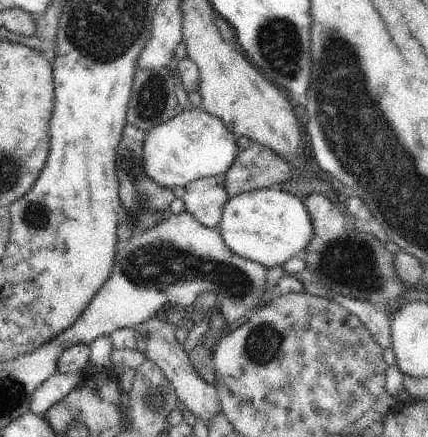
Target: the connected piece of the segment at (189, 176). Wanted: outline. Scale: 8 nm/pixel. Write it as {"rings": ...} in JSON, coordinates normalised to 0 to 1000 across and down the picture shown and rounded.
{"rings":[[[479,245],[418,252],[390,281],[343,300],[334,332],[334,396],[353,405],[376,430],[437,428],[465,410],[533,396],[558,355],[554,314],[502,263],[488,263]]]}

